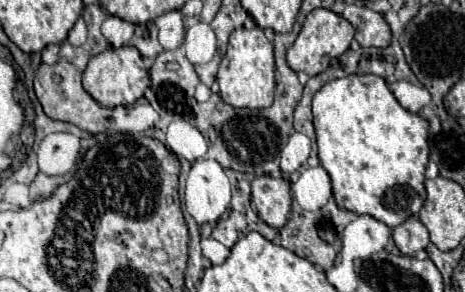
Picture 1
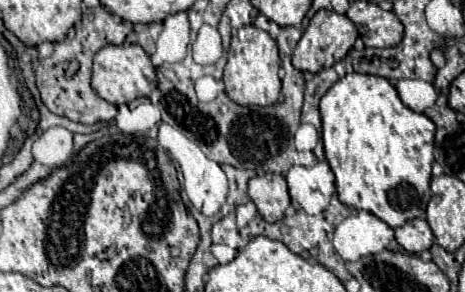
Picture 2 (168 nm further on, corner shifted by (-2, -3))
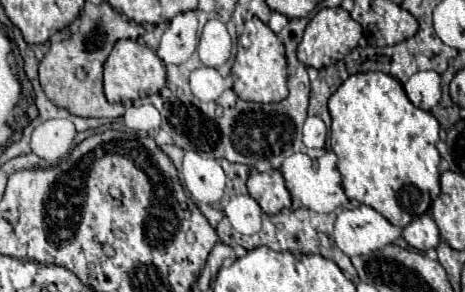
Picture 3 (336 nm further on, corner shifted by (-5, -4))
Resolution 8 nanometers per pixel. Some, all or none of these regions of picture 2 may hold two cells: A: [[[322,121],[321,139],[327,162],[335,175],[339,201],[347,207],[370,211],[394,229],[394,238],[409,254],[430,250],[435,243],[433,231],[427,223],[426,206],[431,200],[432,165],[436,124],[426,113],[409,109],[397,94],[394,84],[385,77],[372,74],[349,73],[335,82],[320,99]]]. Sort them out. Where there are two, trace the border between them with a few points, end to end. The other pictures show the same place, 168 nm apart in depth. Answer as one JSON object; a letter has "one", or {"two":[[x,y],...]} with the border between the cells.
{"A":{"two":[[422,215],[413,217],[394,229]]}}

